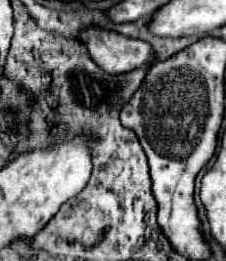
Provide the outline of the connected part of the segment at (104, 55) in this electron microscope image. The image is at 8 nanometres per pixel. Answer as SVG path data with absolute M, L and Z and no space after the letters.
M88 27L80 31L80 41L96 65L108 73L126 73L152 61L152 47L146 41L124 37L116 31Z

